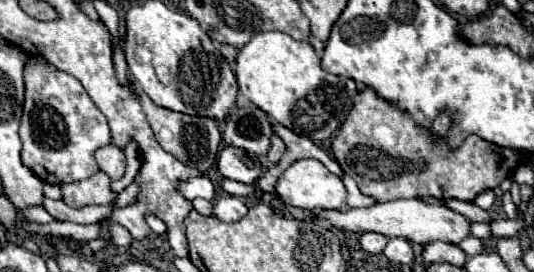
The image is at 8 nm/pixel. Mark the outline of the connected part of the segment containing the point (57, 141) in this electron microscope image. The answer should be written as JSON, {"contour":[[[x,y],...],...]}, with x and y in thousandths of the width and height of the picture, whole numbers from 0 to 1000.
{"contour":[[[49,232],[45,261],[49,371],[37,460],[41,511],[41,592],[56,614],[79,665],[116,680],[161,658],[184,629],[176,585],[180,548],[210,526],[206,467],[199,430],[172,379],[154,305],[94,239]]]}

